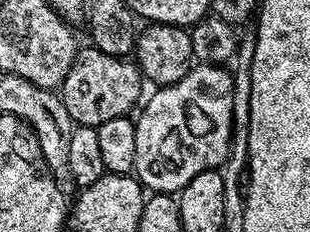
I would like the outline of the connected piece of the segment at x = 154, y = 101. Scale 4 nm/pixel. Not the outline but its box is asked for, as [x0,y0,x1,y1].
[134,63,232,193]

